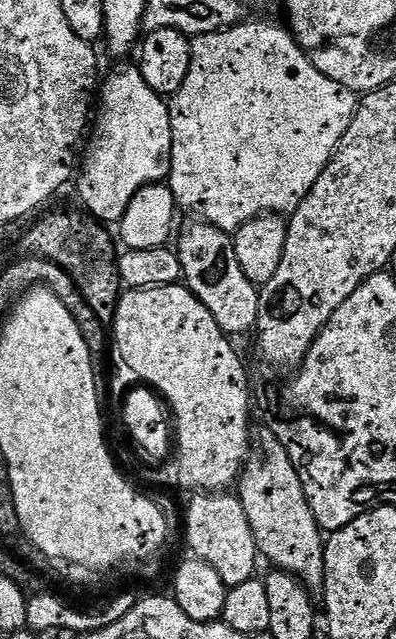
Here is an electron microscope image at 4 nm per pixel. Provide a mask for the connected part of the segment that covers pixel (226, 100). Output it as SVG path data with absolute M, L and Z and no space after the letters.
M241 21L234 27L224 31L215 31L209 35L197 35L192 39L192 60L190 73L186 73L186 81L182 81L182 89L171 96L172 108L166 114L166 123L172 136L172 153L170 156L170 186L176 198L177 208L193 211L197 220L214 225L218 229L235 233L243 223L258 219L262 215L287 216L298 209L298 205L314 189L314 181L322 177L322 169L334 157L346 129L350 129L350 121L356 116L358 106L357 92L346 89L346 85L338 85L338 81L330 81L326 73L322 73L310 61L310 57L296 44L296 37L287 26L279 27L276 23L248 23Z

